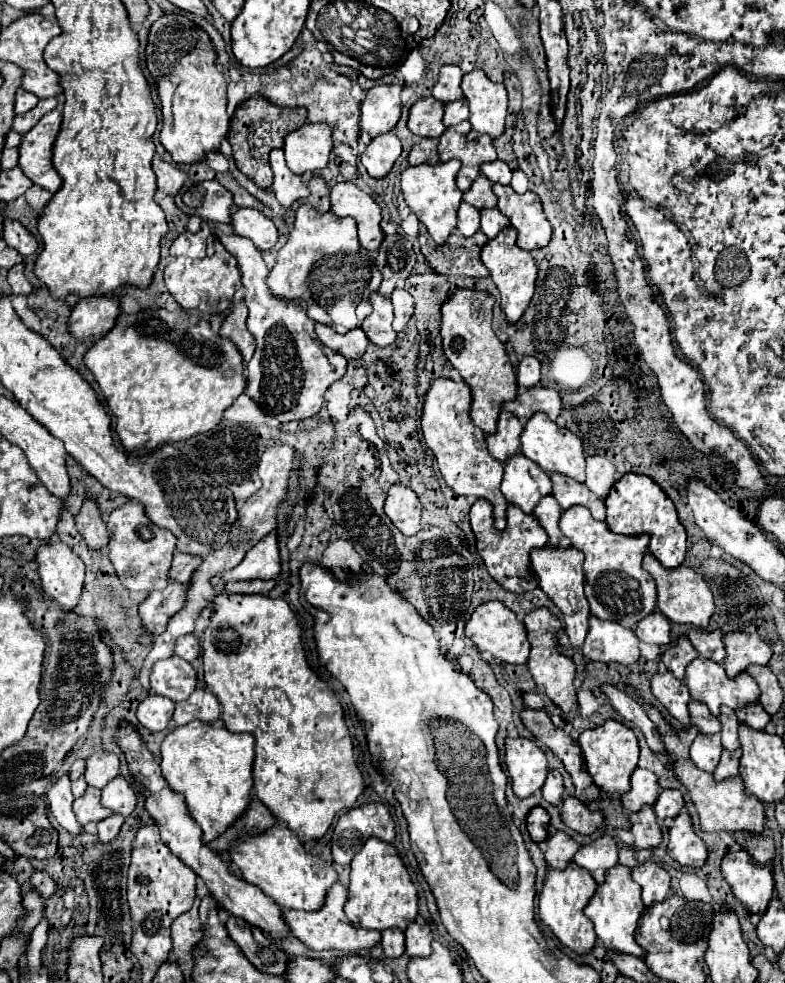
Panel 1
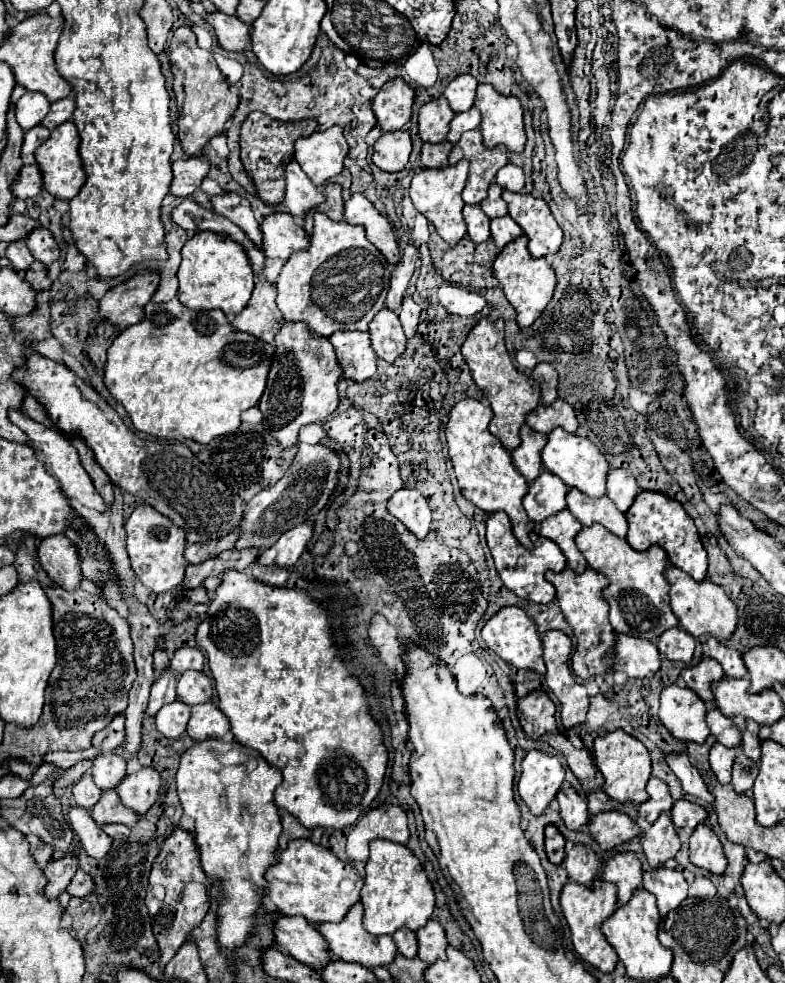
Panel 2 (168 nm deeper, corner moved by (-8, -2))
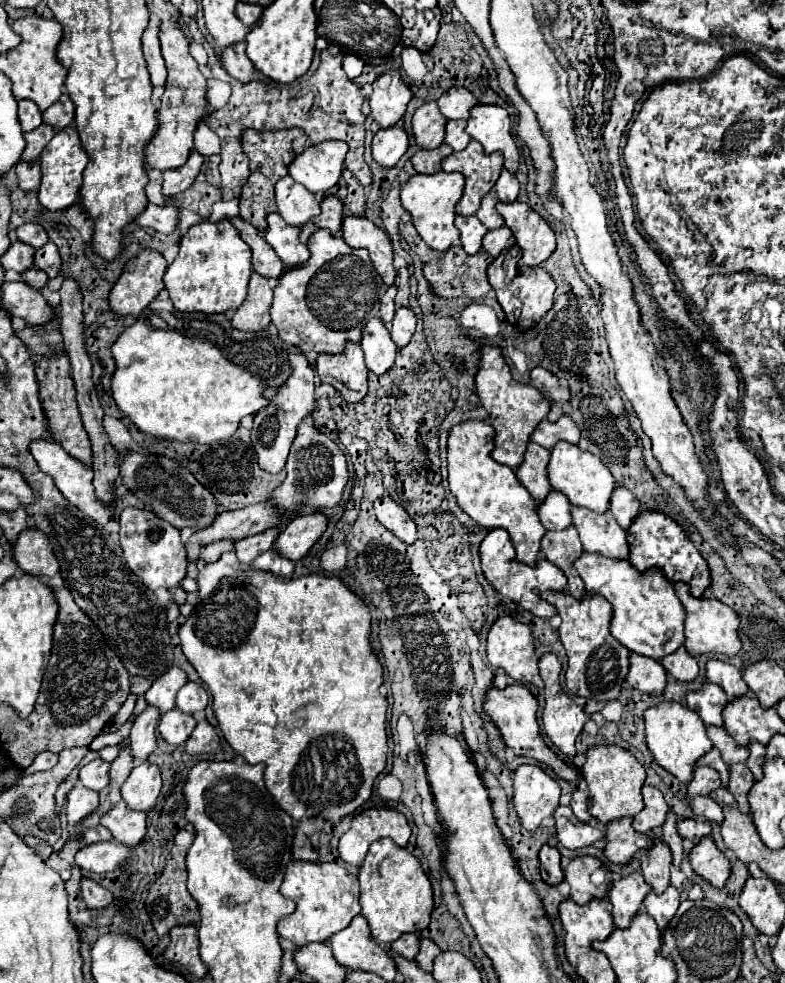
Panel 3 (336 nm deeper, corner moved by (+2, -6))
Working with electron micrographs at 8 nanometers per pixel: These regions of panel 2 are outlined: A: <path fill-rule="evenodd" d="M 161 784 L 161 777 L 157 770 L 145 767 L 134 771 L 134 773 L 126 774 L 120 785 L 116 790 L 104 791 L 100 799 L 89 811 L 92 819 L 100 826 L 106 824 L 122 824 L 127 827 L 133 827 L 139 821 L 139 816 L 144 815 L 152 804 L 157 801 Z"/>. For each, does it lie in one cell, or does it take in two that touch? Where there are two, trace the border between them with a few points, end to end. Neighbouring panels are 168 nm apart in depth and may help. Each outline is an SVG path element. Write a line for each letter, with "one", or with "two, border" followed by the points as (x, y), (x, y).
A: two, border (115, 790), (114, 792), (119, 800), (139, 815)

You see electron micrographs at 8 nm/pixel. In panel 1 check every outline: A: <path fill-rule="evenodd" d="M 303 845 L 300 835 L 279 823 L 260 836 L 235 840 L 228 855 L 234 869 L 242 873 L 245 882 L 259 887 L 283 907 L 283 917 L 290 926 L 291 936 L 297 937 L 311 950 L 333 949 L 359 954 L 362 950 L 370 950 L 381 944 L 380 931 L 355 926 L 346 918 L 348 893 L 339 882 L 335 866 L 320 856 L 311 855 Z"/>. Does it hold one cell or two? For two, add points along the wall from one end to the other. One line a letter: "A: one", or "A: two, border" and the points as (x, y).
A: two, border (338, 882), (329, 889), (324, 905), (320, 909), (312, 911), (303, 909), (283, 910)

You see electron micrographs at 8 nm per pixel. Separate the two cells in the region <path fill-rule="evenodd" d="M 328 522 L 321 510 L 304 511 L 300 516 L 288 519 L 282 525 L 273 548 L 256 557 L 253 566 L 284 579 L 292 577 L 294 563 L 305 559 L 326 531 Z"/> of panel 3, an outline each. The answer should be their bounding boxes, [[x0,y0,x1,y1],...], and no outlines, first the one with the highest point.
[[273,510,328,563],[253,548,295,579]]

